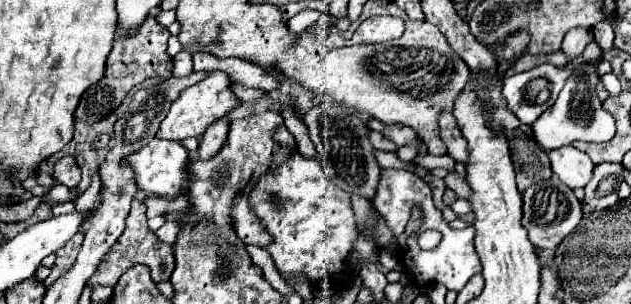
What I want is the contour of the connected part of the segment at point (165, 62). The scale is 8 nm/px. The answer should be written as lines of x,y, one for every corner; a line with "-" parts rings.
149,16
135,32
135,36
131,38
123,38
123,40
115,40
113,50
107,58
107,68
103,78
93,84
91,88
87,88
87,92
83,94
77,110
75,110
75,118
85,120
89,124
109,116
125,98
125,94
137,86
139,82
143,82
145,78
153,78
153,76
161,76
163,80
169,78
171,70
173,70
173,60
167,56
167,40
169,40
169,30
163,28
155,16

